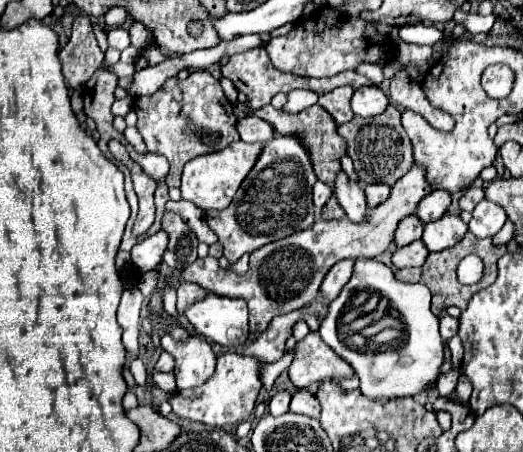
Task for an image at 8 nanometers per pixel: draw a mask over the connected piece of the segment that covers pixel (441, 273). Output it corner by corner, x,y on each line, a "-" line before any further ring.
468,232
458,244
454,244
452,248
446,248
442,252
432,252
428,254
424,266
420,268
402,268
402,270
394,270
394,276
400,280
400,282
420,282
420,284
426,284
432,292
432,312
436,316
440,316
442,310
446,310
448,306
458,306
460,310
464,310
468,306
468,300
478,292
482,290
482,284
474,284
474,286
462,286
458,284
458,278
456,278
456,266
458,262
468,256
468,254
478,254
478,256
486,256
484,260
488,260
488,266
496,266
498,258
506,252
506,246
494,246
492,244
492,238
476,238
472,232

